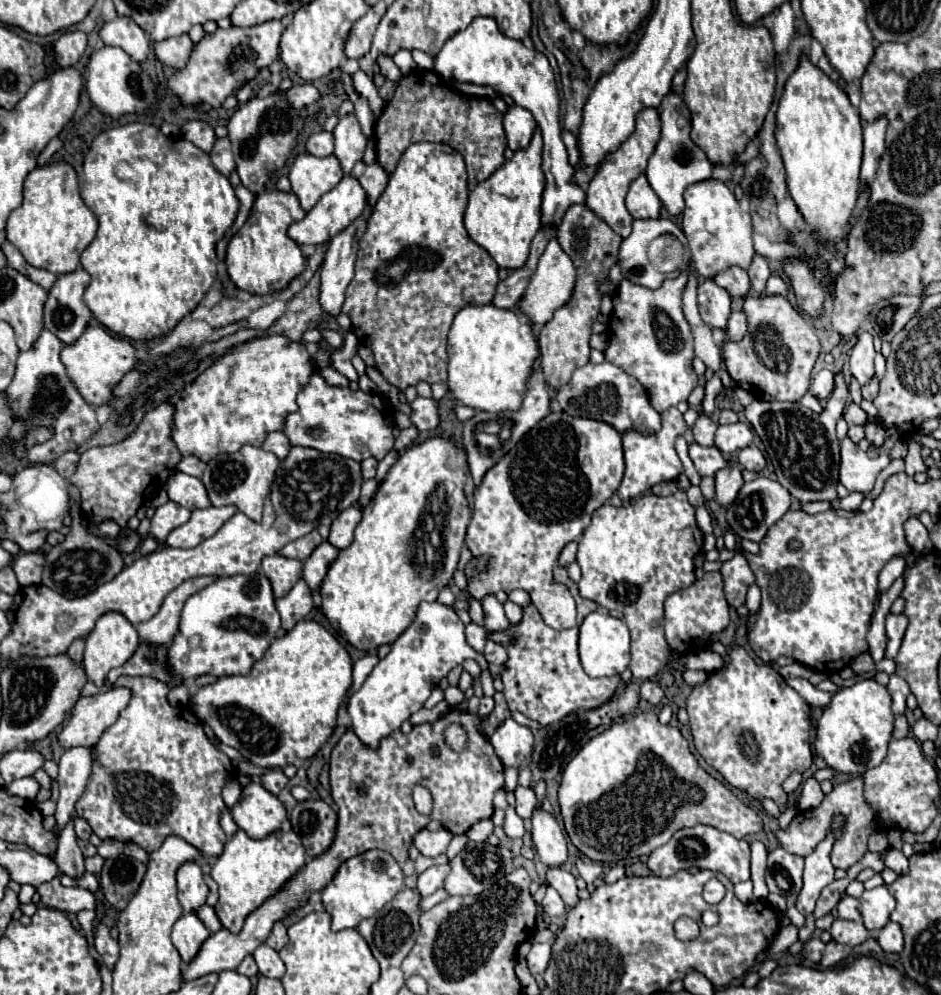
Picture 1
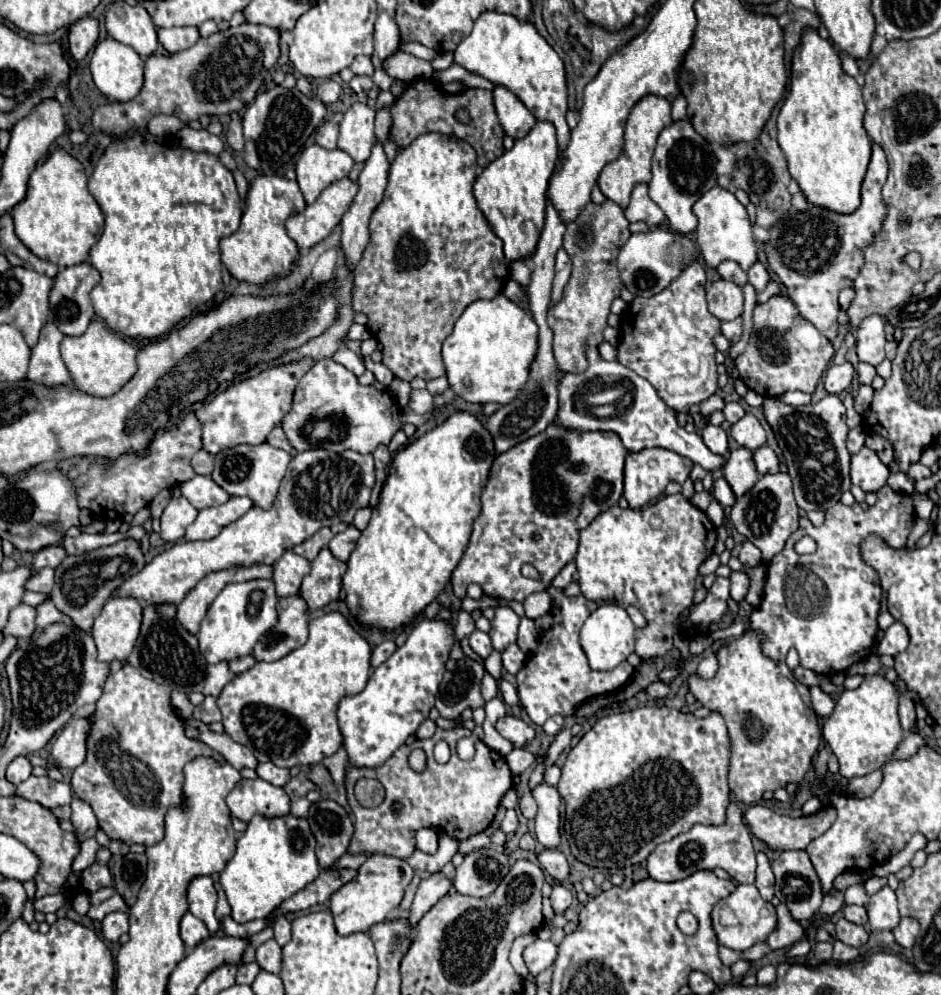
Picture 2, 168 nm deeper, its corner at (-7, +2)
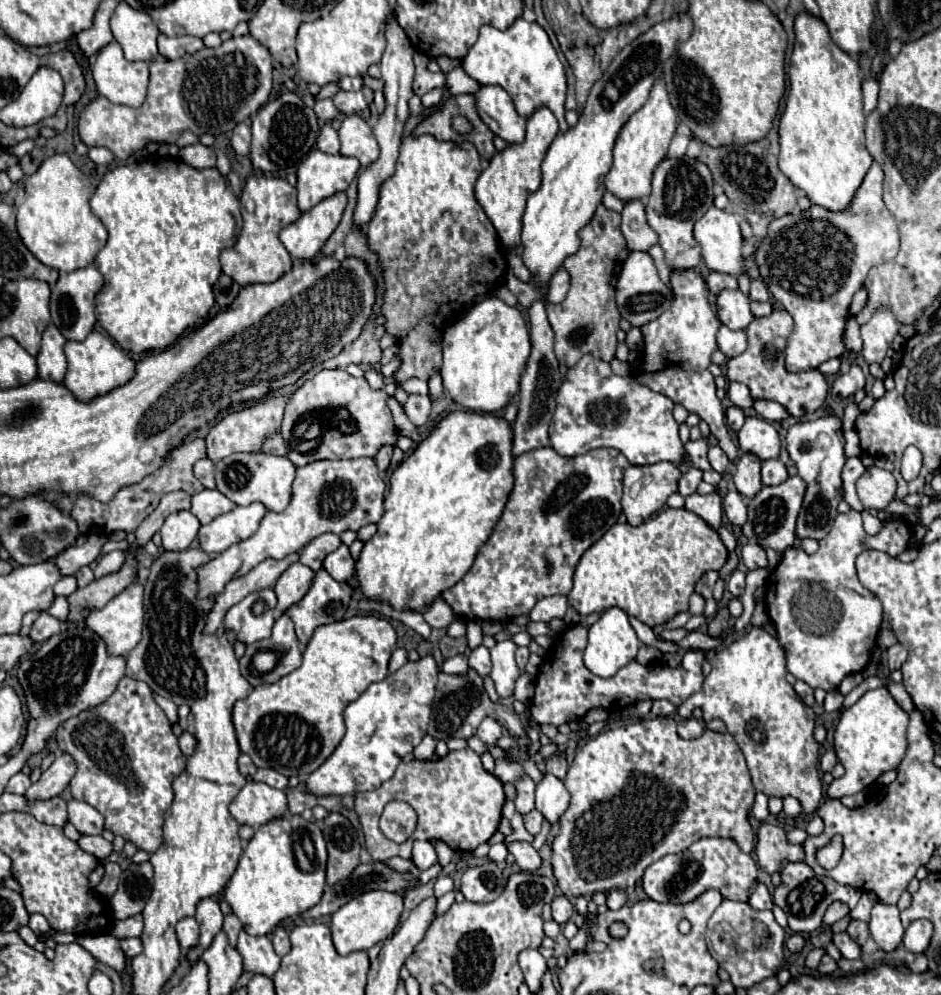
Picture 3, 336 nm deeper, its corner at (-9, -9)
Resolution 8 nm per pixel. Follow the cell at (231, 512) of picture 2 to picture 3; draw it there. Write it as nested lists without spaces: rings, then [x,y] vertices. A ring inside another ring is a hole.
[[[251,503],[247,507],[235,507],[233,511],[217,517],[199,529],[201,549],[207,553],[221,553],[231,545],[249,539],[257,531],[265,513],[267,509],[263,503]]]

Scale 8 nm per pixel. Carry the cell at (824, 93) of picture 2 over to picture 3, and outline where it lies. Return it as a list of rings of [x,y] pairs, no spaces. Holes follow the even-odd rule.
[[[801,11],[795,17],[795,45],[789,67],[789,95],[785,111],[779,119],[779,167],[789,177],[793,185],[803,189],[811,203],[817,203],[829,211],[843,211],[855,191],[859,189],[865,173],[869,171],[873,157],[865,147],[865,113],[861,101],[861,75],[859,63],[845,51],[841,51],[829,37],[827,25],[811,15]]]

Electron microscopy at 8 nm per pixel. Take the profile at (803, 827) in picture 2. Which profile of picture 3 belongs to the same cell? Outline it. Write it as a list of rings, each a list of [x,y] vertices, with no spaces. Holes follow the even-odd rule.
[[[655,717],[609,729],[577,751],[563,783],[571,793],[571,803],[561,815],[559,833],[551,843],[551,865],[565,897],[627,889],[643,877],[643,871],[651,863],[671,853],[683,853],[693,841],[703,837],[733,839],[745,853],[751,853],[755,847],[758,865],[770,875],[781,870],[784,860],[798,862],[805,857],[803,846],[789,843],[778,825],[763,822],[756,832],[756,844],[753,841],[749,811],[755,789],[745,757],[729,733],[721,735],[705,729],[699,739],[687,741],[677,735],[673,717]]]

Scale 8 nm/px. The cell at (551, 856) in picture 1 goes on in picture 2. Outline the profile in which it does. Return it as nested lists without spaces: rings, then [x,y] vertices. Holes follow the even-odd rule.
[[[539,784],[533,790],[533,796],[539,806],[539,812],[535,816],[535,836],[545,848],[559,848],[561,846],[561,832],[559,832],[561,798],[559,798],[559,792],[553,786]]]

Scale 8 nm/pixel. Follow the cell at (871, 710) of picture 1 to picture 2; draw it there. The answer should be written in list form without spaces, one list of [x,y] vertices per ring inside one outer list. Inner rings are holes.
[[[883,674],[865,676],[865,682],[855,690],[845,690],[833,714],[823,724],[823,738],[839,758],[839,774],[845,778],[865,776],[881,768],[903,740],[903,730],[897,716],[897,690]]]

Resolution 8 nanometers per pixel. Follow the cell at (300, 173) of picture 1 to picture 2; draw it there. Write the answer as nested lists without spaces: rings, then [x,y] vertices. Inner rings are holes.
[[[317,144],[307,146],[297,164],[297,184],[307,204],[313,204],[317,196],[333,182],[345,178],[353,168],[353,158],[343,150],[325,150]]]

